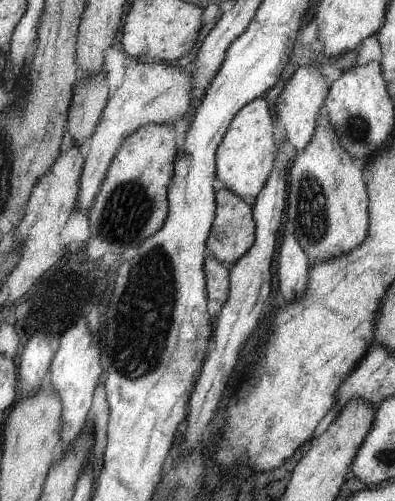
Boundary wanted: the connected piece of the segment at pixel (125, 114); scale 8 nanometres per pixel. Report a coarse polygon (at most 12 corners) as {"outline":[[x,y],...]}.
{"outline":[[154,62],[125,71],[86,144],[80,203],[93,206],[125,139],[187,122],[194,77]]}

